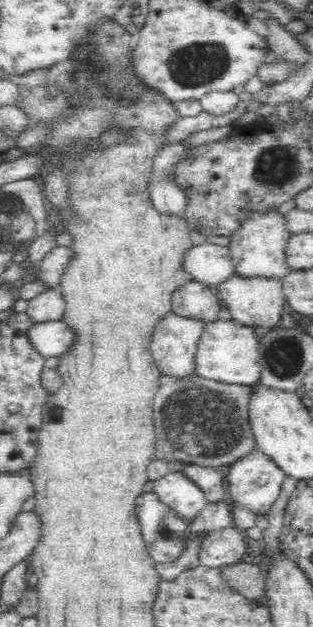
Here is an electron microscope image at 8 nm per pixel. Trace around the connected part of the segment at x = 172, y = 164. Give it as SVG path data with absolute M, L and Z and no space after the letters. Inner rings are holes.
M187 138L169 141L155 156L149 193L153 203L163 212L183 216L186 196L177 181L177 168L189 158L193 148Z

